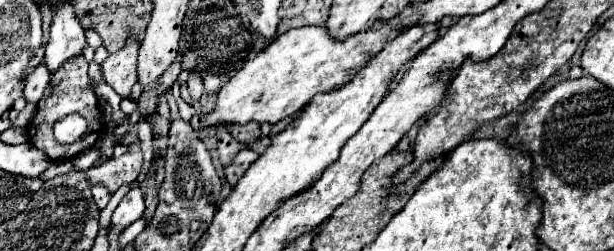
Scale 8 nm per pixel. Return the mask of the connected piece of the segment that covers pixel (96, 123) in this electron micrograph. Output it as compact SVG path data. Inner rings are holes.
M78 55L78 59L68 59L68 63L64 63L64 67L60 67L60 71L56 75L52 75L48 91L40 99L38 111L28 125L30 141L38 149L42 149L50 159L58 159L58 151L62 151L62 145L52 135L52 125L70 113L80 113L86 117L88 133L98 133L104 127L100 111L98 111L98 97L94 95L94 91L90 89L90 83L88 83L88 63L82 55Z

